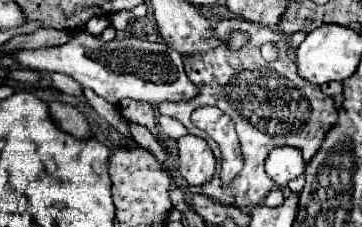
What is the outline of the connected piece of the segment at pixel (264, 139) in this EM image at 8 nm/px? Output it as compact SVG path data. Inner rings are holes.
M229 18L217 24L215 34L221 40L219 48L184 59L185 72L189 80L199 88L199 96L189 102L161 102L159 112L177 118L189 134L201 136L203 140L211 140L211 148L217 158L219 148L215 146L215 140L207 136L207 132L193 126L191 114L201 106L215 106L235 122L241 144L241 156L245 162L243 170L233 178L229 186L223 186L221 174L215 174L213 180L203 186L203 194L213 202L225 206L235 204L241 210L245 210L257 206L261 198L265 198L273 190L273 180L265 174L263 168L267 154L277 146L293 146L301 150L305 164L309 164L313 154L317 154L317 150L321 148L325 134L337 124L337 108L333 98L325 96L317 84L309 84L297 76L295 52L291 50L289 36L279 32L277 26L265 28L261 24L251 24L241 18ZM233 32L247 34L247 44L241 50L237 50L237 54L227 48L227 40ZM265 42L275 42L279 46L277 62L263 60L261 46Z

